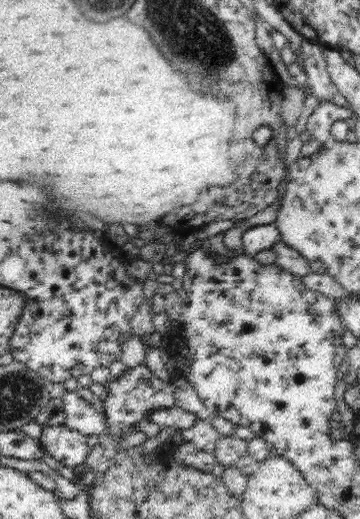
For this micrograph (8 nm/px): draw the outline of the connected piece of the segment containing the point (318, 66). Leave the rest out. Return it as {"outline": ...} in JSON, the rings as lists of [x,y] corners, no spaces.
{"outline":[[[304,41],[302,46],[306,68],[306,83],[319,102],[329,102],[338,95],[338,86],[332,80],[321,45]]]}

